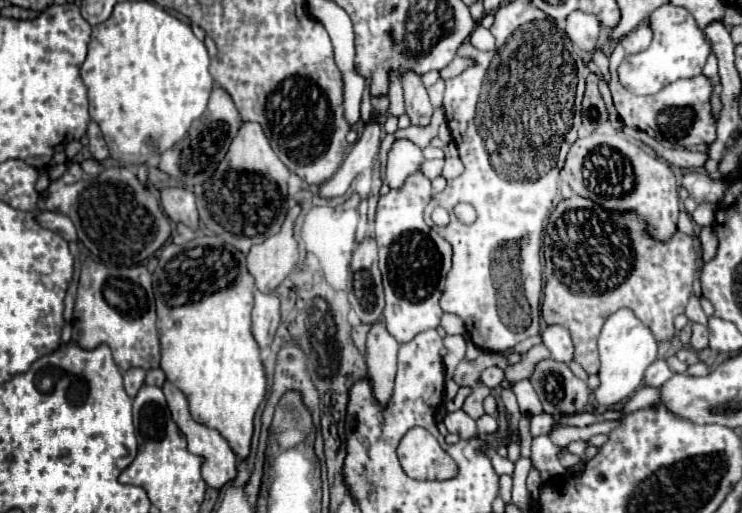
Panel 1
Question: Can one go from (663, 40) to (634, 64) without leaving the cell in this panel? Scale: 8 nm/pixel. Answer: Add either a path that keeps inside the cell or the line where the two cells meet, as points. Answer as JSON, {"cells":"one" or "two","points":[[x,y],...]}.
{"cells":"one","points":[[671,53],[636,62]]}

